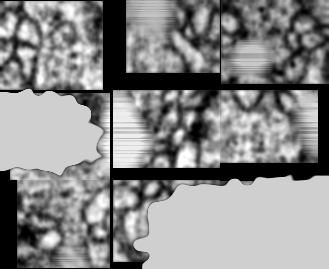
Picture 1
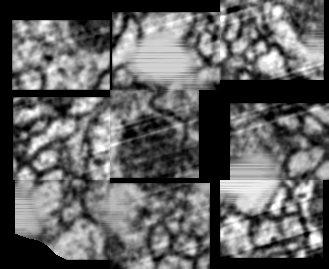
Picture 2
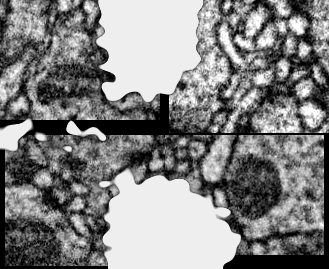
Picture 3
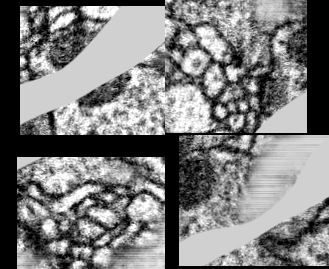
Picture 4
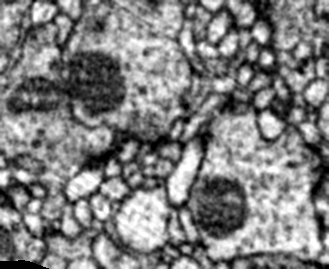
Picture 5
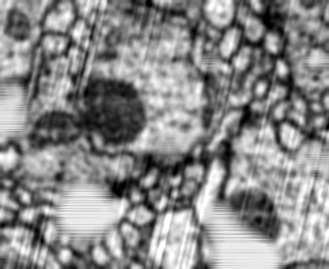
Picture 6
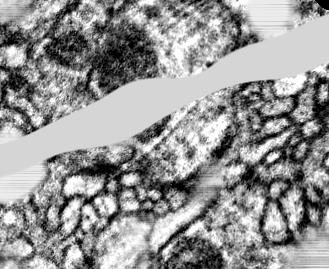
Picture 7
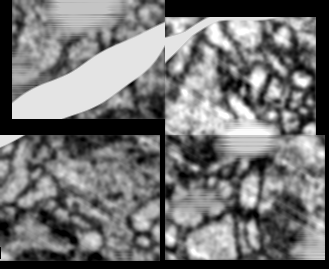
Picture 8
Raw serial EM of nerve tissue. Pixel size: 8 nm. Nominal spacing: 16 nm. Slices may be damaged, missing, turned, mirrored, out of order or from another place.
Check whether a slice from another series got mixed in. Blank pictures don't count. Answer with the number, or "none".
none

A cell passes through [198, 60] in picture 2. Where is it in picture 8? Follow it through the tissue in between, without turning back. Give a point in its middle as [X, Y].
[187, 215]

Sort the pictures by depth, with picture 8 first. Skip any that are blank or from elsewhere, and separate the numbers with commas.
8, 1, 4, 3, 5, 6, 7, 2

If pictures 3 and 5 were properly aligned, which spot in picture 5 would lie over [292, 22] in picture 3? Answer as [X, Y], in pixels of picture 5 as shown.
[255, 30]

